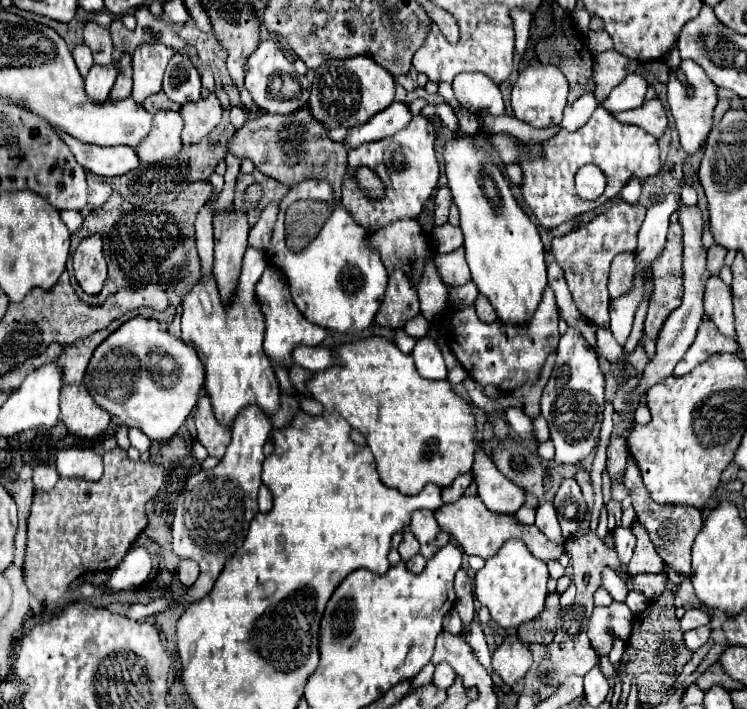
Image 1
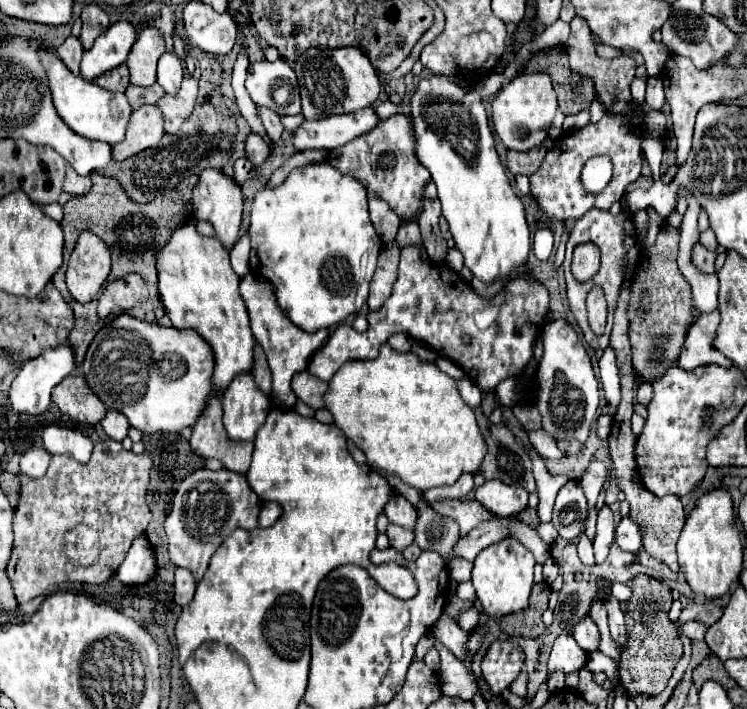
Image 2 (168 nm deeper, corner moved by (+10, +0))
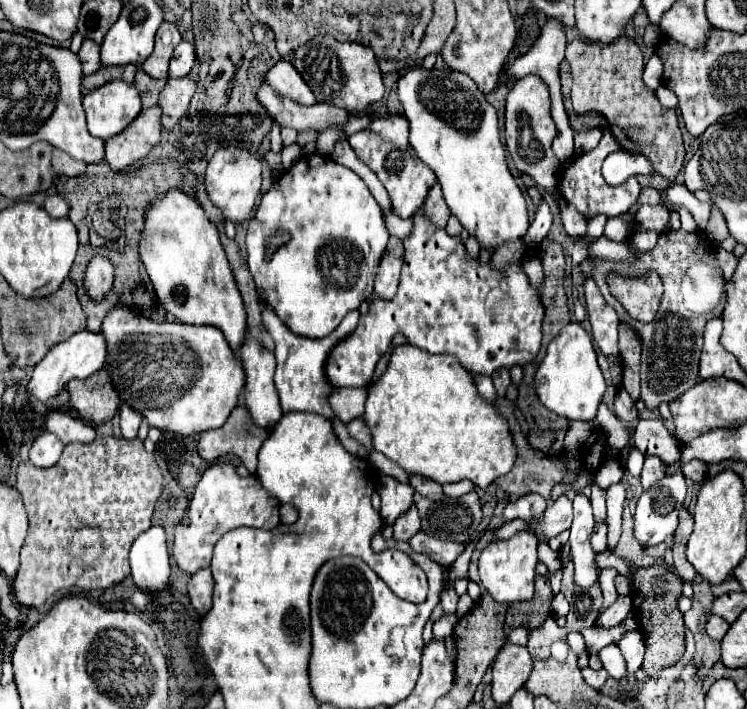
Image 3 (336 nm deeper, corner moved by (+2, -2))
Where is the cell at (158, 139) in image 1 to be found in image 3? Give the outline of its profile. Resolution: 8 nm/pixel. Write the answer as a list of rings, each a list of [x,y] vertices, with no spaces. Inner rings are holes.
[[[160,106],[142,110],[122,134],[108,138],[106,144],[106,162],[112,170],[124,170],[136,160],[150,154],[150,150],[160,142]]]

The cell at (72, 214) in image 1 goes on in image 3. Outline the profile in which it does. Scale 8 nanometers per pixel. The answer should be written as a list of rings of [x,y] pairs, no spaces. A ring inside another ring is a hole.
[[[60,194],[48,196],[43,207],[46,208],[46,212],[48,212],[50,216],[54,216],[54,218],[64,218],[64,216],[68,216],[68,210],[70,210],[68,204],[66,204],[66,200],[64,200],[64,196],[60,196]]]

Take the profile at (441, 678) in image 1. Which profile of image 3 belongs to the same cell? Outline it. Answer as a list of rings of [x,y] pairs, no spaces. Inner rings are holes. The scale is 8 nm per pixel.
[[[444,614],[440,620],[434,622],[434,636],[436,636],[436,638],[438,638],[438,636],[450,636],[456,622],[458,622],[456,614]]]

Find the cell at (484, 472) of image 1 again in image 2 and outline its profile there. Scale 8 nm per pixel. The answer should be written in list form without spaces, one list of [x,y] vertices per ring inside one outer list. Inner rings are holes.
[[[486,480],[476,488],[476,500],[496,516],[512,516],[528,506],[528,492],[518,486],[506,486],[502,480]]]

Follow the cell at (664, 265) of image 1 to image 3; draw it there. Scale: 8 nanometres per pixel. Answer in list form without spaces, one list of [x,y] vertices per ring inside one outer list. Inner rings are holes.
[[[668,230],[664,232],[660,238],[658,238],[658,244],[652,248],[652,250],[646,250],[646,252],[640,252],[636,248],[634,254],[636,254],[636,262],[632,265],[620,264],[620,262],[610,262],[610,260],[602,260],[602,258],[594,258],[590,256],[586,262],[580,264],[580,272],[588,278],[594,278],[594,282],[598,284],[600,292],[604,294],[606,302],[618,312],[620,316],[620,322],[628,322],[642,338],[642,368],[640,368],[640,378],[642,378],[642,394],[640,394],[640,400],[644,402],[644,406],[648,410],[658,410],[658,406],[662,402],[670,404],[674,402],[676,398],[680,398],[686,390],[690,390],[690,386],[694,386],[698,382],[698,362],[700,362],[700,350],[702,350],[702,332],[704,332],[704,326],[710,318],[718,318],[722,312],[724,312],[724,306],[726,306],[726,290],[724,290],[724,276],[722,276],[722,268],[716,264],[716,258],[714,258],[714,252],[712,248],[708,246],[708,254],[706,250],[698,252],[698,242],[702,240],[700,232],[684,232],[684,230]],[[614,270],[617,274],[624,277],[638,277],[640,274],[647,272],[648,270],[656,270],[658,276],[662,278],[664,282],[664,296],[662,296],[662,302],[660,302],[660,310],[656,314],[656,318],[648,324],[642,324],[638,320],[632,320],[626,310],[622,308],[622,304],[610,294],[608,290],[608,284],[606,284],[606,274]]]

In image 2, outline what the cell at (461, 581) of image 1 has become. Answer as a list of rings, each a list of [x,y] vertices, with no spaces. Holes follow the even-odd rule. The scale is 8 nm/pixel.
[[[424,500],[418,506],[418,522],[414,534],[416,544],[422,550],[436,550],[446,562],[452,554],[454,544],[460,538],[458,524],[454,524],[454,520],[438,516],[438,512],[434,512]]]

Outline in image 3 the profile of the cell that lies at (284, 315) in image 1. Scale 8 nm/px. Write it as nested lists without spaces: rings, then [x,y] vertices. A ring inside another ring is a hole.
[[[264,306],[262,318],[264,318],[264,328],[272,334],[274,342],[276,342],[276,350],[274,350],[274,354],[276,354],[276,376],[274,376],[274,382],[276,382],[276,390],[280,396],[282,412],[284,414],[288,414],[288,412],[316,412],[328,420],[334,420],[336,416],[328,404],[328,398],[330,398],[334,386],[330,386],[330,382],[326,378],[324,364],[326,364],[330,350],[342,338],[350,336],[356,330],[358,318],[360,318],[358,310],[346,314],[346,318],[340,322],[340,326],[330,336],[326,336],[322,340],[312,340],[312,338],[302,338],[302,336],[292,334],[268,306]]]

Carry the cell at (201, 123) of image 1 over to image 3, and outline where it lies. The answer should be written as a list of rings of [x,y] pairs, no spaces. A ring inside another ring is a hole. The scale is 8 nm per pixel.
[[[168,78],[168,84],[164,86],[158,106],[162,108],[162,126],[172,128],[180,122],[180,118],[186,114],[188,104],[192,100],[192,94],[196,90],[194,80],[186,78]]]

